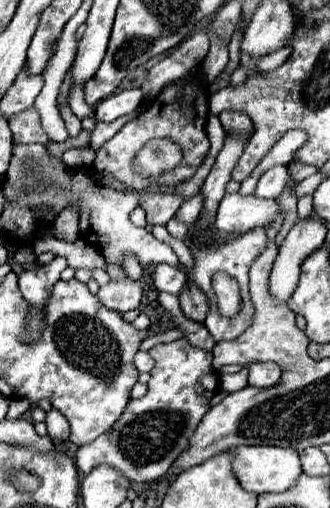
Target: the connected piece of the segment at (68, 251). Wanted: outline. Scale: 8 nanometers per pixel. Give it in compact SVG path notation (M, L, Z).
M58 238L48 240L34 240L34 252L36 256L42 252L54 252L56 256L62 256L68 260L70 268L104 268L104 256L88 242L78 238L76 242L64 242Z

